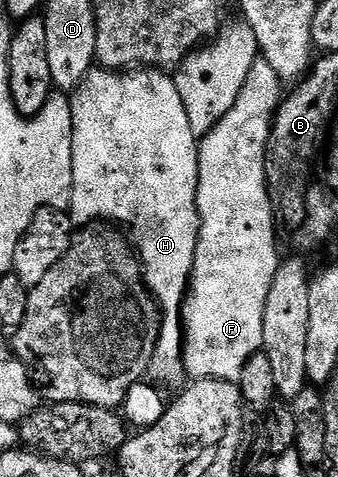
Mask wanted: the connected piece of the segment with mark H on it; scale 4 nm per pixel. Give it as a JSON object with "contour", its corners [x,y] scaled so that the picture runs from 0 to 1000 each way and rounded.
{"contour":[[[278,143],[204,208],[213,231],[207,461],[231,478],[302,468],[346,470],[379,484],[382,505],[420,553],[432,604],[453,616],[479,662],[441,790],[467,805],[494,801],[536,811],[556,792],[550,765],[538,761],[538,633],[562,595],[592,486],[589,291],[568,277],[515,164],[467,143],[364,149]]]}

